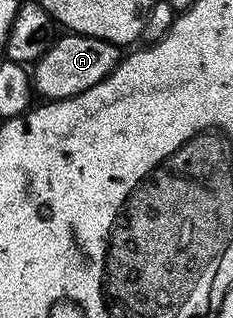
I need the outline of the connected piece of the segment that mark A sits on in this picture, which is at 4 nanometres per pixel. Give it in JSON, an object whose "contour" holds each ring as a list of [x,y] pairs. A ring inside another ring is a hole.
{"contour":[[[66,32],[65,37],[58,36],[52,47],[32,66],[31,80],[34,90],[42,93],[45,101],[71,99],[111,75],[111,71],[120,63],[122,50],[110,41],[88,37],[82,33]]]}

